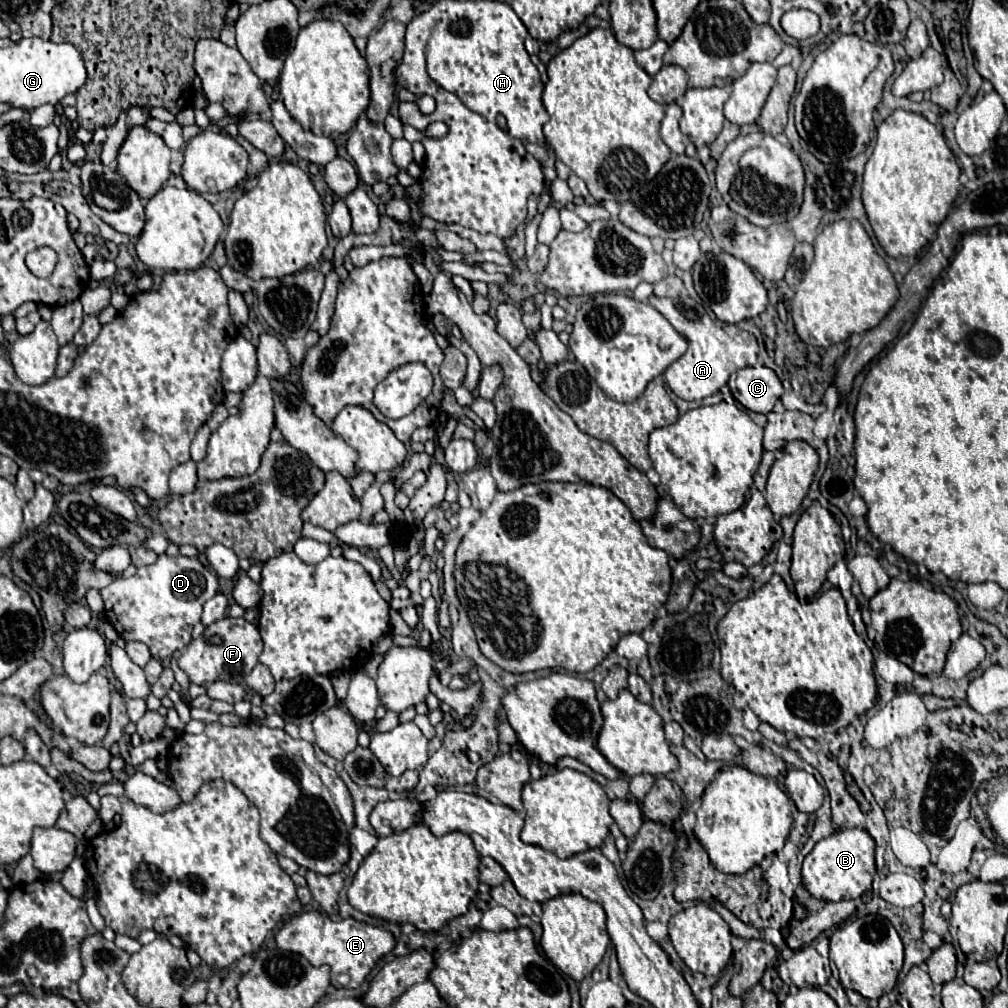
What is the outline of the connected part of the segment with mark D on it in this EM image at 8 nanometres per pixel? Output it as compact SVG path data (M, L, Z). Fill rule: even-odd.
M160 555L156 563L138 567L136 573L128 579L114 579L108 587L102 591L104 597L104 613L108 623L118 631L118 635L126 641L142 641L150 647L152 657L164 659L170 657L176 649L186 649L188 643L192 641L192 627L200 621L202 607L212 595L218 593L218 575L208 569L204 563L200 563L196 557L168 557Z

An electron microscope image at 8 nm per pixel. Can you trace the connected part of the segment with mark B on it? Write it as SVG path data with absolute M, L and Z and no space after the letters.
M838 829L830 837L820 839L814 849L806 855L802 863L802 885L806 891L820 901L842 901L842 899L856 899L862 897L866 891L872 889L872 875L874 875L874 841L864 829Z

